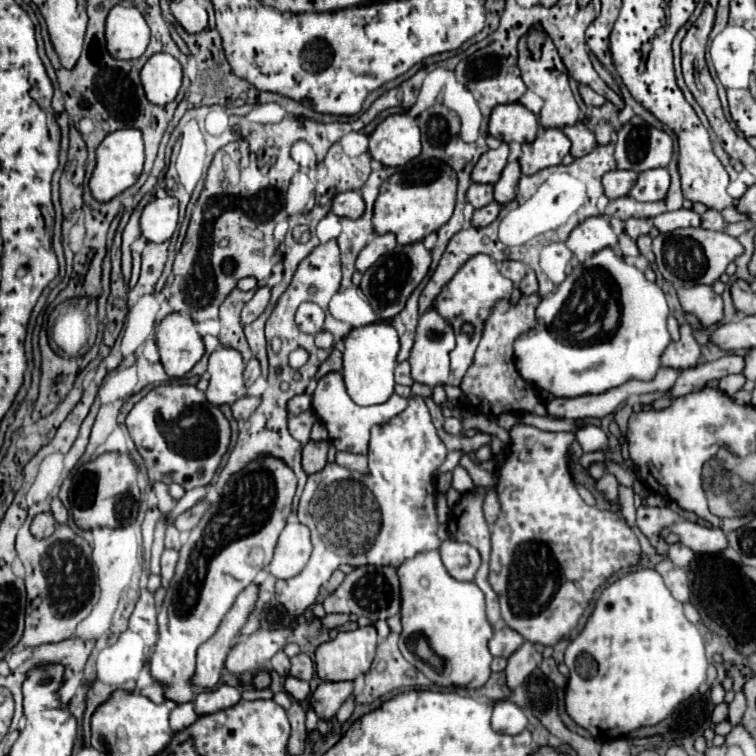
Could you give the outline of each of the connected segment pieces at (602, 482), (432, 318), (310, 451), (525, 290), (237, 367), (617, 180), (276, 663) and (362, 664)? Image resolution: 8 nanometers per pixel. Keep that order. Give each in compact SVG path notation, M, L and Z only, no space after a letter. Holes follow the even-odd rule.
M606 474L596 482L596 490L602 492L606 500L616 500L616 496L618 496L618 480L612 474Z
M436 308L426 310L418 320L416 340L414 340L414 348L410 354L414 382L422 382L422 384L428 384L432 388L438 384L446 384L448 374L450 374L450 352L454 348L456 348L456 336L454 336L450 322L444 316L440 316Z
M310 440L302 448L302 466L306 474L320 472L326 466L326 452L328 452L328 442L314 442Z
M528 270L528 274L524 276L524 280L518 284L518 288L522 290L522 294L534 294L534 292L538 292L538 280L536 280L534 270Z
M218 348L210 356L208 374L210 374L210 386L206 390L206 398L214 406L222 404L234 404L236 400L246 396L244 386L244 360L242 356L232 348Z
M610 170L604 174L602 178L602 186L604 192L610 200L620 198L620 196L628 196L628 192L632 190L632 186L636 184L638 174L632 170Z
M282 650L270 660L270 664L272 664L272 668L274 668L280 676L288 676L288 672L290 672L290 660L288 660L288 656L286 656Z
M372 624L354 632L340 632L336 640L316 650L316 674L322 680L354 680L366 674L378 646L378 632ZM344 646L348 650L344 650Z

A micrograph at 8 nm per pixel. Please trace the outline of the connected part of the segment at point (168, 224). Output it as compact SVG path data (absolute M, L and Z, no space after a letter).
M174 196L156 198L150 204L146 204L140 218L140 228L150 242L170 240L176 226L178 226L178 200Z

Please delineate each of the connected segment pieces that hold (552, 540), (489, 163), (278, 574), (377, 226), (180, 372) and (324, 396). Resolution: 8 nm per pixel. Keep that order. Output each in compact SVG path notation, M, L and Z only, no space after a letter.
M518 424L510 430L510 436L512 446L508 448L508 458L498 468L500 480L496 484L496 492L500 496L502 514L492 524L488 580L500 598L502 620L524 640L554 646L562 636L576 628L594 590L620 568L638 562L640 544L618 512L598 510L580 498L568 470L568 446L574 442L572 432L542 432L534 426Z
M502 142L496 150L488 150L484 156L480 156L478 164L472 170L472 182L478 184L496 184L500 180L500 174L508 162L508 144Z
M300 522L286 524L274 548L274 556L268 570L274 578L292 578L306 566L310 552L312 544L308 528Z
M422 160L408 164L394 172L380 186L380 194L374 204L374 230L376 234L392 232L398 244L414 244L424 240L428 234L442 228L452 212L456 202L456 174L454 170L440 160Z
M168 314L156 328L160 360L170 378L182 378L204 356L204 342L192 320Z
M330 372L324 378L318 380L318 388L312 394L312 408L320 422L326 426L330 434L330 442L336 446L340 452L350 452L350 454L368 454L368 442L370 442L370 428L372 426L382 426L390 422L394 416L402 414L408 406L408 400L402 396L392 396L392 400L376 406L358 406L352 402L352 398L346 392L344 380L340 372Z

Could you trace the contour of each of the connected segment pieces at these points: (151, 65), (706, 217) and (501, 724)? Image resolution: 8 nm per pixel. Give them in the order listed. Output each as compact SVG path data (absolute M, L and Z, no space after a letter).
M154 54L140 72L142 86L152 104L164 106L172 102L182 84L182 66L170 54Z
M706 210L702 214L702 226L706 230L724 230L726 222L724 222L724 218L722 218L722 214L718 210Z
M502 700L494 704L492 712L492 730L498 734L520 734L528 726L524 712L510 700Z

